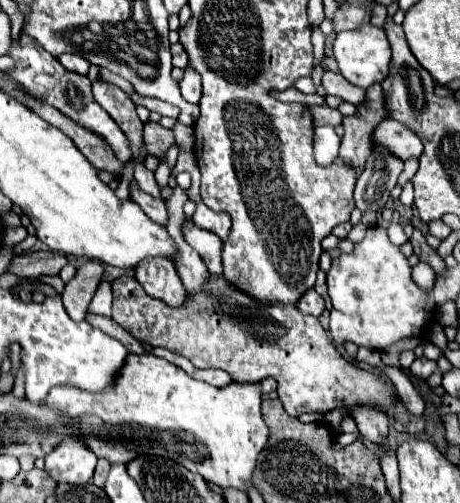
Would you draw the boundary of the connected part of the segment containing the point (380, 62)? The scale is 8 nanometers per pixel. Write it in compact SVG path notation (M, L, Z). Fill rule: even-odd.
M365 23L359 29L353 29L353 31L337 33L337 39L333 43L333 53L335 53L335 61L339 65L341 75L357 87L367 89L373 83L381 83L389 75L391 47L389 47L387 35L385 35L383 29L379 29L371 23Z

